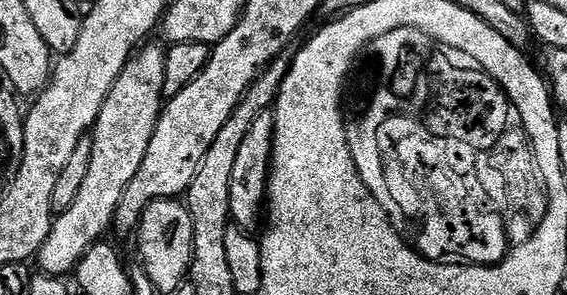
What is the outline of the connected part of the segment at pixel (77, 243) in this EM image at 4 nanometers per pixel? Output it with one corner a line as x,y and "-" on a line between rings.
152,44
129,57
115,86
111,86
111,94
107,94
103,102
103,110
99,110
99,118
93,123
91,166
75,197
75,206
54,219
51,234
35,257
36,263
41,263
40,271
46,276
68,277
68,272
70,275
76,269
89,247
98,243
105,231
113,228
119,198
123,198
127,182
139,174
139,166
143,166
143,158
147,158
147,146
151,146
157,120
161,117
161,96
165,86
166,49

